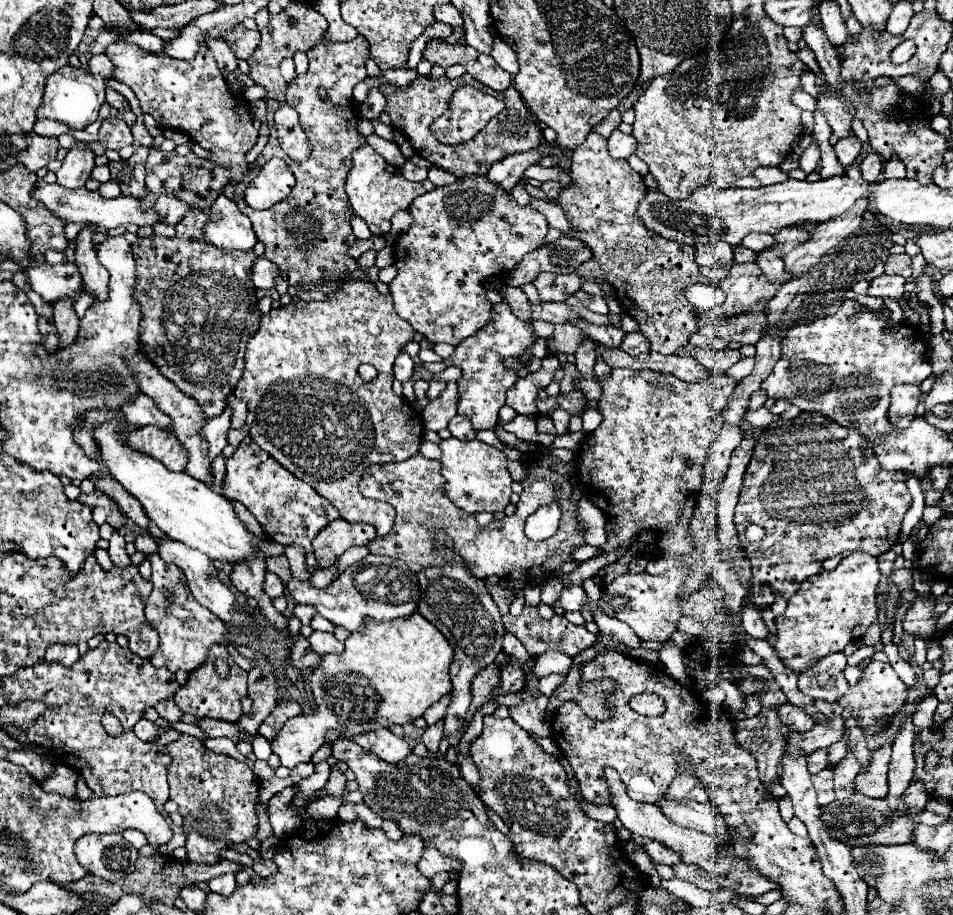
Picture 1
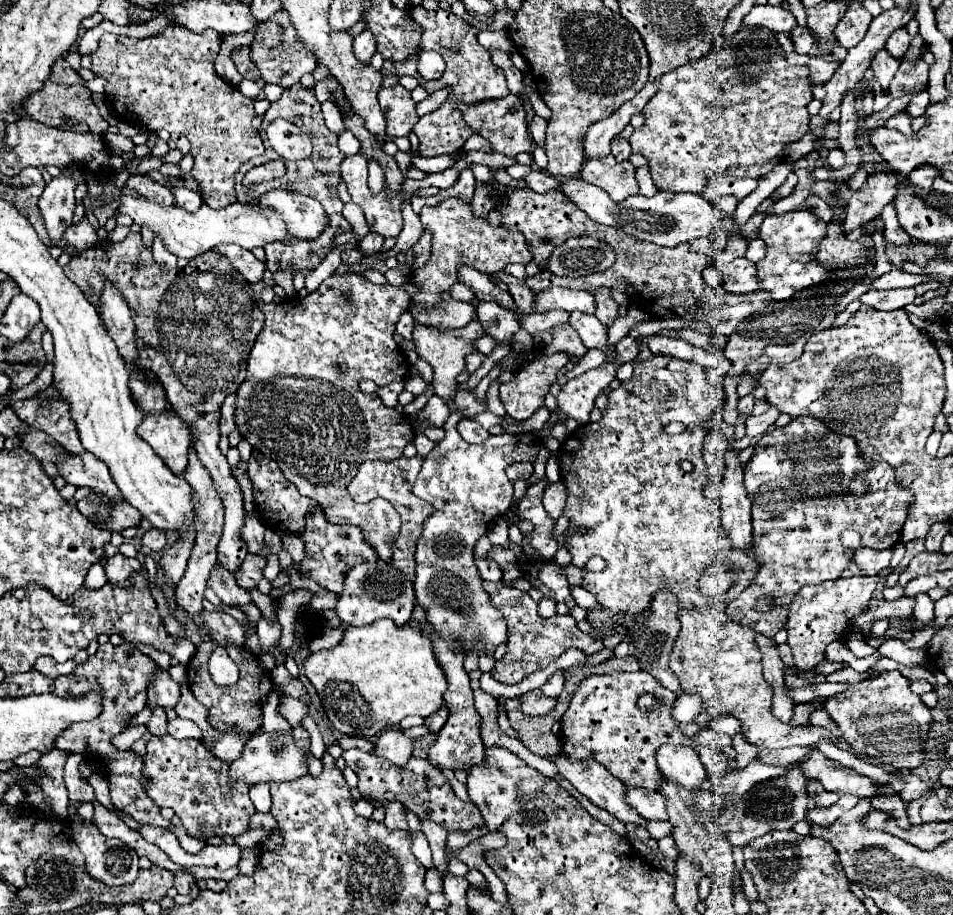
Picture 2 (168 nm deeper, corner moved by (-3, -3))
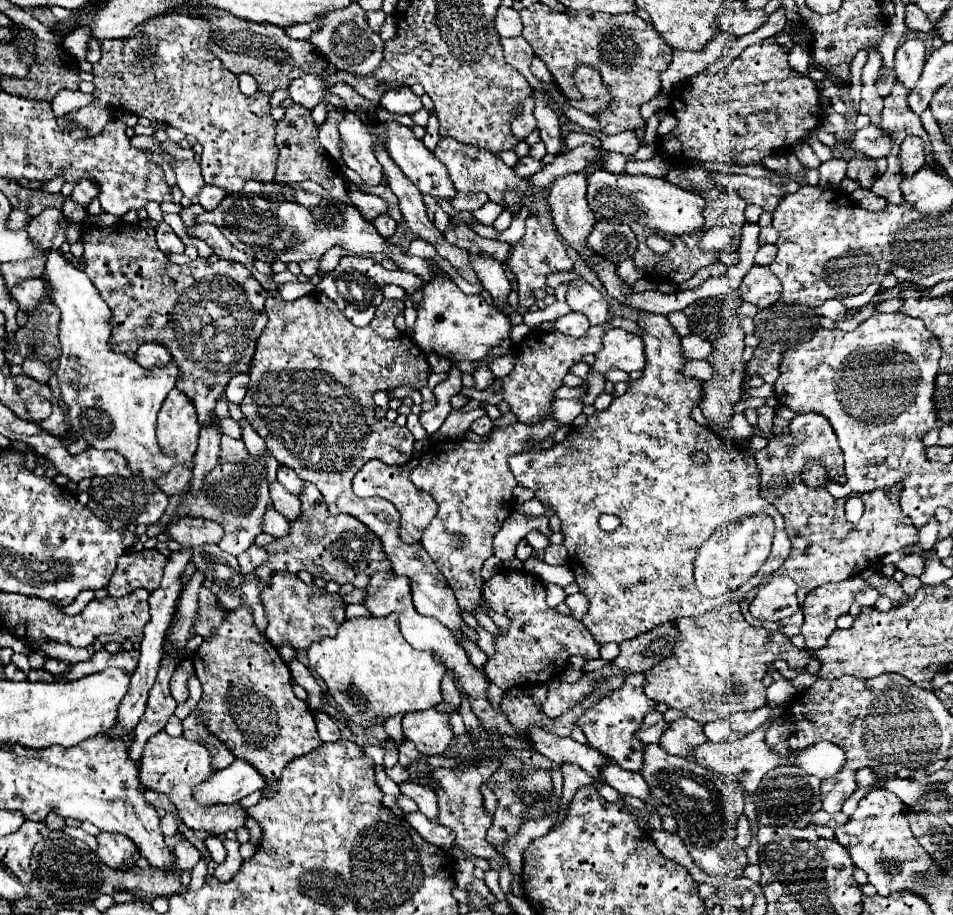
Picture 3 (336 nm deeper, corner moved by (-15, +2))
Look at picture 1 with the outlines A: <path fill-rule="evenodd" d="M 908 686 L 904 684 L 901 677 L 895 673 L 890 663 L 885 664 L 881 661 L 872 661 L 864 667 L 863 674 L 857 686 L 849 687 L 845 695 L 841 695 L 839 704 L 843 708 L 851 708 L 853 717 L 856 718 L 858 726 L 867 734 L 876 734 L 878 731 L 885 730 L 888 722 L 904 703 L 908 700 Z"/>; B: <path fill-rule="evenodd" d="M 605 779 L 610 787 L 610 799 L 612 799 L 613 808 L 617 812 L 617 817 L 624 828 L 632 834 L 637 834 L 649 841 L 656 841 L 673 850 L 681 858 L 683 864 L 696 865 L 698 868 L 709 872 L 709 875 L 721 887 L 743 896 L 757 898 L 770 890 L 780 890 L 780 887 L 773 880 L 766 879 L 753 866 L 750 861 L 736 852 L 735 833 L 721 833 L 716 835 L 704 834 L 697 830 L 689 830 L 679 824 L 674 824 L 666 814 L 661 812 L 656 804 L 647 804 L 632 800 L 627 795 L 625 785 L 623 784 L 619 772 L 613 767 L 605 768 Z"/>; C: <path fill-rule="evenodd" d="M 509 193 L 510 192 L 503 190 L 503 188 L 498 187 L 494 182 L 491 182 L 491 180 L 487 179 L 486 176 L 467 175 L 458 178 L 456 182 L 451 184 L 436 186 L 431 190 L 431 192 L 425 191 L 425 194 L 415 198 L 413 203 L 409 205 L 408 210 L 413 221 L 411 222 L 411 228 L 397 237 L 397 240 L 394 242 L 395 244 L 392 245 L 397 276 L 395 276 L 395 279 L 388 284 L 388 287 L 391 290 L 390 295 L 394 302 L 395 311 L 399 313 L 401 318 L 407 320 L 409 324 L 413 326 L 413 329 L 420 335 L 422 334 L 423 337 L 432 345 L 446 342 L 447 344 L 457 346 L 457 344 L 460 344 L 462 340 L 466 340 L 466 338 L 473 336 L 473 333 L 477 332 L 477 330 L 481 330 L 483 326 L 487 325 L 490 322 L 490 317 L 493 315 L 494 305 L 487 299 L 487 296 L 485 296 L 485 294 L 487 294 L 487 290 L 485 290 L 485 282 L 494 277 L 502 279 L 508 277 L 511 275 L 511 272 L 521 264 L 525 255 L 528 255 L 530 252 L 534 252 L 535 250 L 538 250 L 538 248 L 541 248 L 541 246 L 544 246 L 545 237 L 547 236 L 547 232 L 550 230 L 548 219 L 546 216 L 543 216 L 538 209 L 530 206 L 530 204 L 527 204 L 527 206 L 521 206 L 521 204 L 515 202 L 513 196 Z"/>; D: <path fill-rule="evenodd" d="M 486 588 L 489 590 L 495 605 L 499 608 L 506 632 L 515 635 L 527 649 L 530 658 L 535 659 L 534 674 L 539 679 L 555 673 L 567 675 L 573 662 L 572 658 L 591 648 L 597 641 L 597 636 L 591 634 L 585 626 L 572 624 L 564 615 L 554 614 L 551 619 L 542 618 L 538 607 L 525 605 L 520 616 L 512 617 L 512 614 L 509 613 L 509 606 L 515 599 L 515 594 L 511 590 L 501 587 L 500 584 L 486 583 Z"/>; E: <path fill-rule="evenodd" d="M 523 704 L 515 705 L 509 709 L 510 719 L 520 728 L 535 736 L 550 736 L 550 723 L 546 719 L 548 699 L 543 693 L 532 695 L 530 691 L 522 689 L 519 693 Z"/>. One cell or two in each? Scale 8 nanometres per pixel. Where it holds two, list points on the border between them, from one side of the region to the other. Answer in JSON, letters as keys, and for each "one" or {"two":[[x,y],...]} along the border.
{"A":"one","B":"one","C":"one","D":{"two":[[571,658],[562,651],[548,650],[541,653],[535,659]]},"E":"one"}

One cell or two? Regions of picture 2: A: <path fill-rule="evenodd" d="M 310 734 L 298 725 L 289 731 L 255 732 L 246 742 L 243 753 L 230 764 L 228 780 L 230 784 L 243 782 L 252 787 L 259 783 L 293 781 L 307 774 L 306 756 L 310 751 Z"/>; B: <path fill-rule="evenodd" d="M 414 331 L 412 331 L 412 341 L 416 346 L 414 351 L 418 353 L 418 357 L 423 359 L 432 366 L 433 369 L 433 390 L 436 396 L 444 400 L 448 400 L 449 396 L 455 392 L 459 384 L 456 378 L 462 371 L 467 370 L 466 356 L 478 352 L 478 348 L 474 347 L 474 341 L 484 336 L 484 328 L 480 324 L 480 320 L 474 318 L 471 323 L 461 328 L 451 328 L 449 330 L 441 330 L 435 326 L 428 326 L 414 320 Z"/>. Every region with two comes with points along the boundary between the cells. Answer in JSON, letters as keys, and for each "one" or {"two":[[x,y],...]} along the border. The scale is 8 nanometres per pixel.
{"A":{"two":[[289,731],[288,733],[294,742],[306,754]]},"B":"one"}

